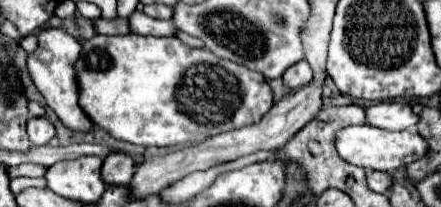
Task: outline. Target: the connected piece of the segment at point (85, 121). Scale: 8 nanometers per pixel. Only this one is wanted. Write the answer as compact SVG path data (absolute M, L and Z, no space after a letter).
M40 29L38 31L38 49L28 55L28 73L32 77L32 83L40 91L40 95L46 99L46 105L60 117L60 121L74 131L90 131L92 121L86 117L86 113L78 105L78 83L76 83L76 71L74 61L80 55L80 43L68 35L62 29Z

